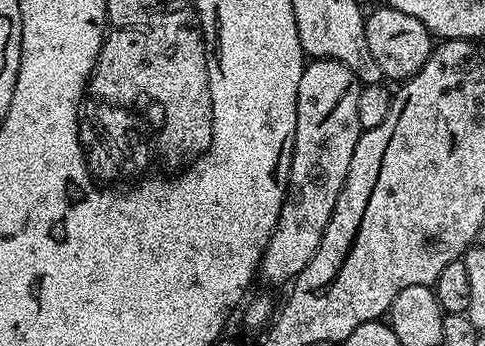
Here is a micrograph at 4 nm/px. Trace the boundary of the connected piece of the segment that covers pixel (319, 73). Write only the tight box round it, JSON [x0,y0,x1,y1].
[260,59,363,285]

